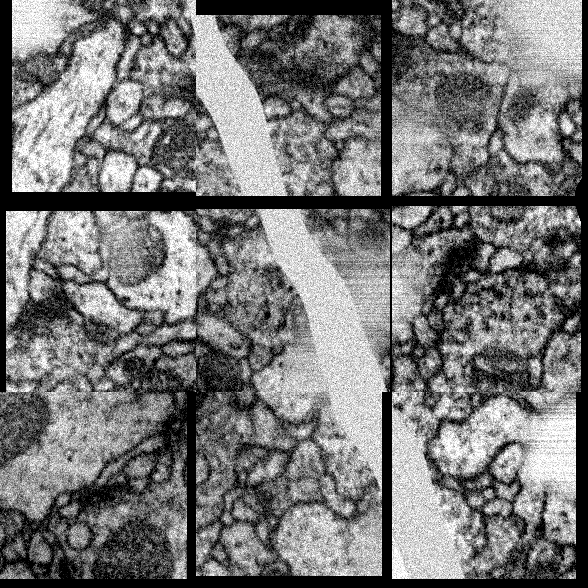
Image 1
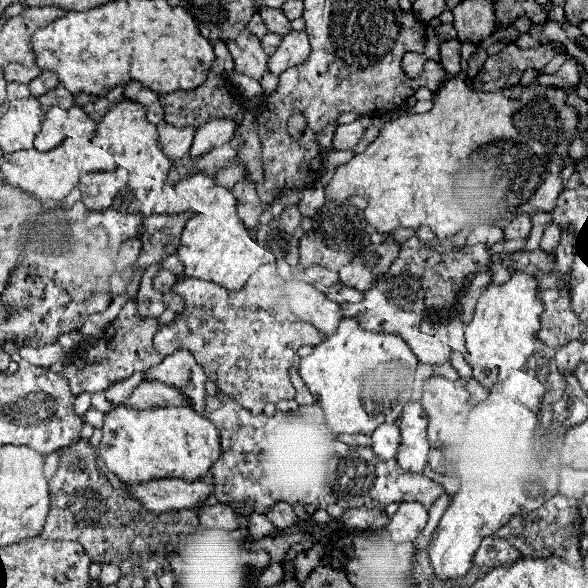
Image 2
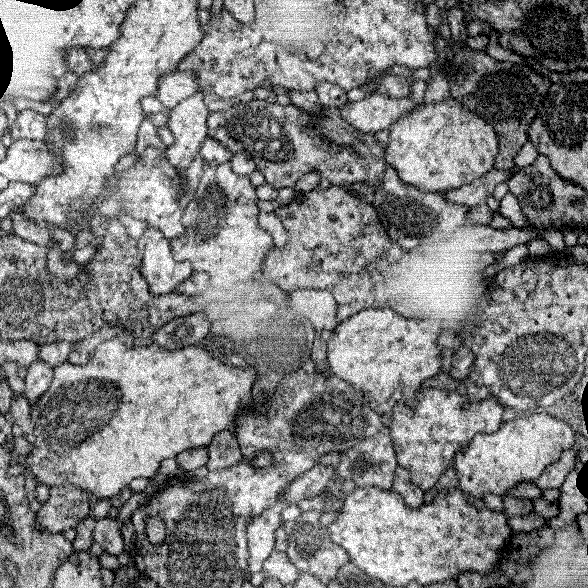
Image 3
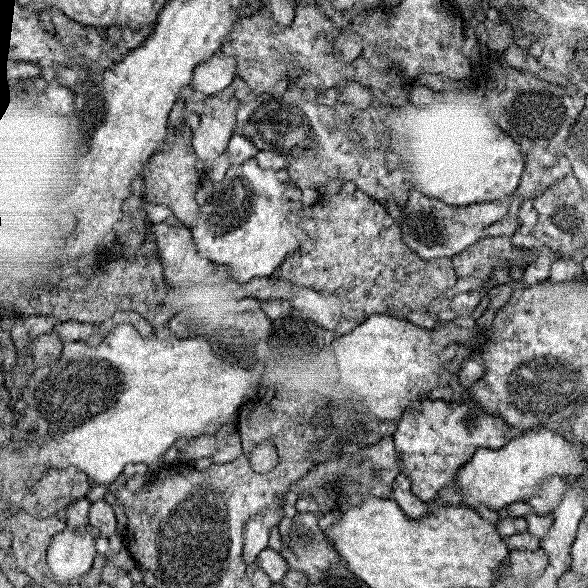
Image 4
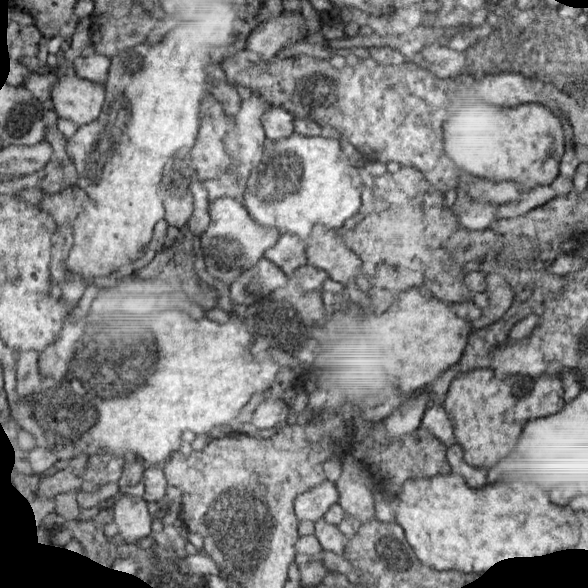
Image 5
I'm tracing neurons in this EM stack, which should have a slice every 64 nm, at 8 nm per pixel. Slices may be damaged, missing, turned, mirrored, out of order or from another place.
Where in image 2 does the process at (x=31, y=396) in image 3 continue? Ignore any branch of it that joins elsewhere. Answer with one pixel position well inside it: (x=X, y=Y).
(x=519, y=227)

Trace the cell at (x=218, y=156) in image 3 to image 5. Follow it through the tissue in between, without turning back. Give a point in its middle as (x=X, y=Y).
(x=277, y=124)

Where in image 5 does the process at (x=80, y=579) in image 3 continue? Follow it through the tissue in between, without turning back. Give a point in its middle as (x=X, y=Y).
(x=132, y=515)

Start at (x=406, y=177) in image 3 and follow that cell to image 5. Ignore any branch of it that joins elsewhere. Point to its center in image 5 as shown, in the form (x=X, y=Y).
(x=525, y=145)

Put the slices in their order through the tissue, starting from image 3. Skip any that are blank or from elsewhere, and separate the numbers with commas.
3, 4, 1, 2, 5

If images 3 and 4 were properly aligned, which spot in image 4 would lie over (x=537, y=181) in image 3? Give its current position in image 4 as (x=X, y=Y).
(x=561, y=203)

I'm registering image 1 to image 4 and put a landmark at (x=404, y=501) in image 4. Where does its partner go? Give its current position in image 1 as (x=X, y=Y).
(x=331, y=501)

